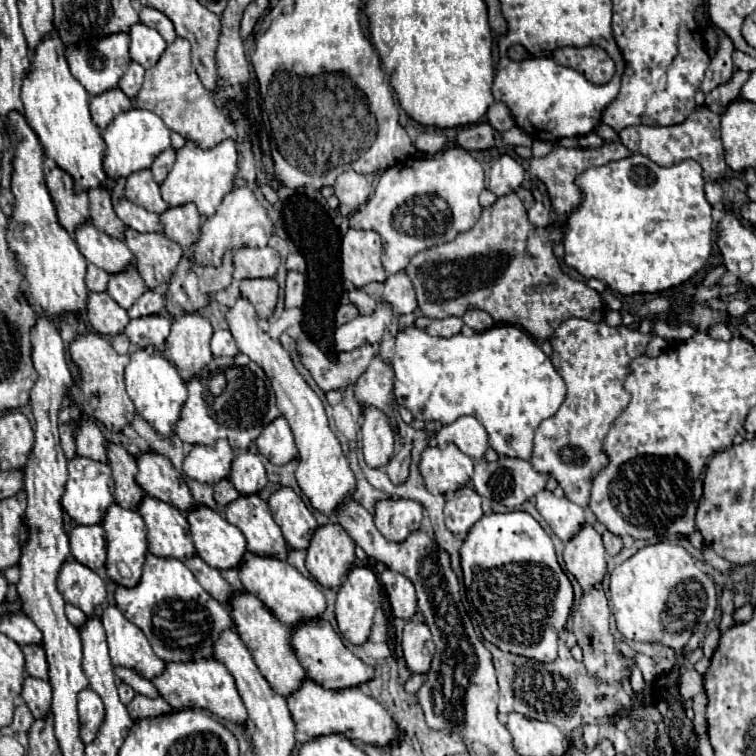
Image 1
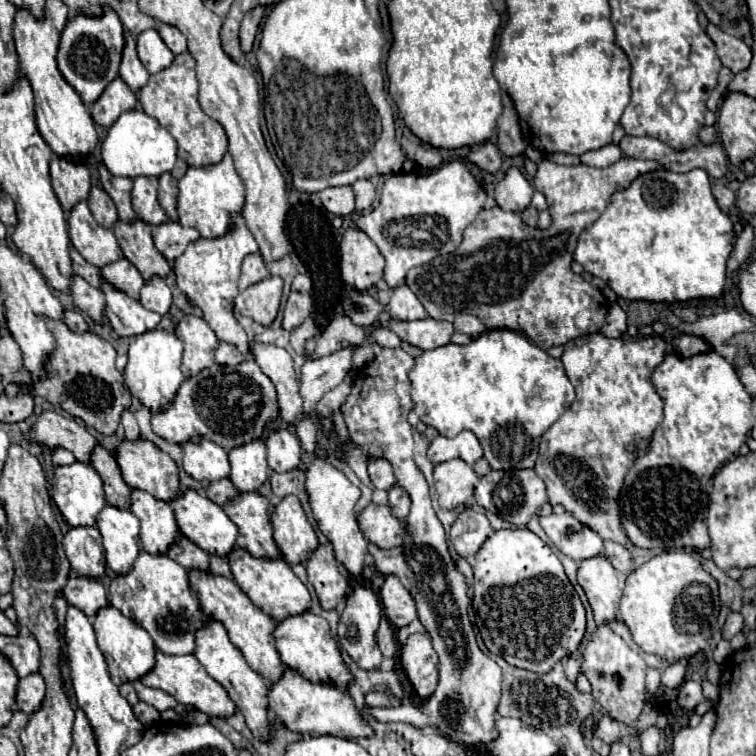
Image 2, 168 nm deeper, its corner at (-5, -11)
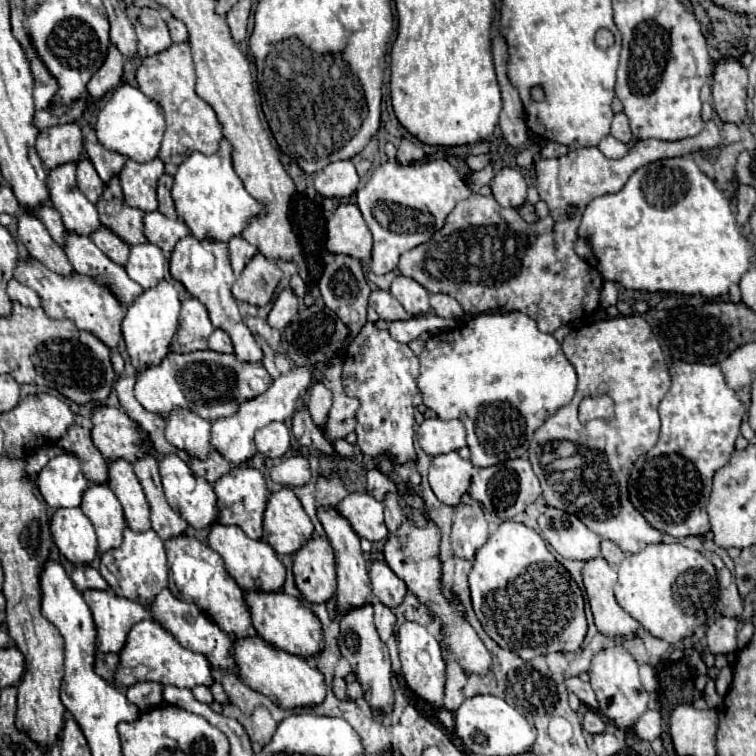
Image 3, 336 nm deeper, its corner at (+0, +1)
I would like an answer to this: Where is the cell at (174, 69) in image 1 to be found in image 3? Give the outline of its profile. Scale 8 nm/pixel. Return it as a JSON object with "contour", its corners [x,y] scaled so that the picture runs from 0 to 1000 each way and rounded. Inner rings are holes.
{"contour":[[[246,56],[228,58],[225,63],[220,63],[220,69],[209,69],[204,74],[190,77],[185,90],[180,93],[180,106],[183,106],[185,119],[201,132],[206,132],[220,151],[220,180],[209,201],[209,209],[217,217],[228,214],[235,220],[254,201],[267,201],[267,204],[288,201],[288,190],[296,183],[294,167],[280,140],[257,122],[259,95],[257,95],[254,69]]]}

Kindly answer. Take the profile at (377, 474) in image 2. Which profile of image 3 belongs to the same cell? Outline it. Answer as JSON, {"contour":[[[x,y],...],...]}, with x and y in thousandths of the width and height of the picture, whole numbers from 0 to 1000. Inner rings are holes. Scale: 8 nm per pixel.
{"contour":[[[495,619],[495,622],[487,624],[487,643],[484,643],[484,648],[487,648],[489,656],[495,656],[497,661],[505,664],[508,656],[511,656],[519,646],[521,646],[519,638],[516,638],[500,619]]]}

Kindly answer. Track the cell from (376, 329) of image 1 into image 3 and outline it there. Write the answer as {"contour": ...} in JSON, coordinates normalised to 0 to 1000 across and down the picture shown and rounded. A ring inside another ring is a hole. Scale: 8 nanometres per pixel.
{"contour":[[[405,484],[405,487],[389,487],[370,500],[365,500],[357,513],[347,521],[341,521],[336,529],[325,529],[315,537],[315,545],[310,550],[299,550],[294,556],[280,558],[278,569],[278,587],[286,593],[302,611],[325,611],[339,601],[339,587],[336,587],[336,574],[341,566],[352,563],[360,556],[373,556],[381,558],[386,548],[392,545],[392,529],[402,521],[402,516],[413,508],[413,489],[418,484]]]}

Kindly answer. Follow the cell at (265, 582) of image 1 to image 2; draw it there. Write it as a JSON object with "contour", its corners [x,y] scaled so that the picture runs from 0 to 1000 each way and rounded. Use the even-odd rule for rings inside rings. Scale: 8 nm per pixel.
{"contour":[[[308,725],[308,730],[300,735],[308,757],[308,767],[316,772],[316,778],[332,791],[337,802],[343,802],[351,812],[356,812],[364,823],[377,820],[380,815],[393,815],[396,810],[406,810],[411,804],[411,786],[403,778],[403,772],[388,759],[385,749],[377,741],[351,741],[337,738],[321,725]]]}

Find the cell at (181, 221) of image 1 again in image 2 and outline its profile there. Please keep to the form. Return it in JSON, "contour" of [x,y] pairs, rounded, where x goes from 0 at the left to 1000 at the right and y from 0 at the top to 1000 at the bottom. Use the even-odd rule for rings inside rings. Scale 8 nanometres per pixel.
{"contour":[[[224,291],[218,296],[205,299],[202,317],[208,331],[229,349],[229,344],[234,344],[253,320],[263,317],[263,307],[258,302],[245,302],[237,294]]]}

